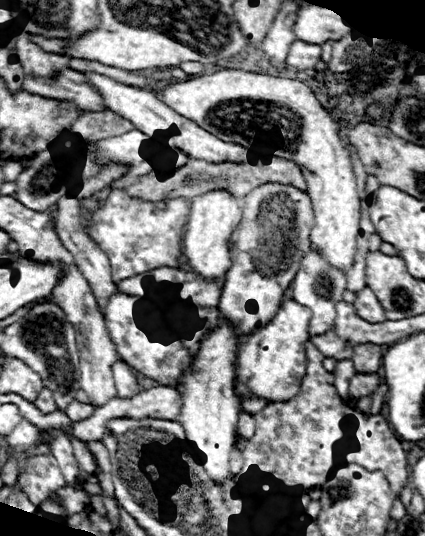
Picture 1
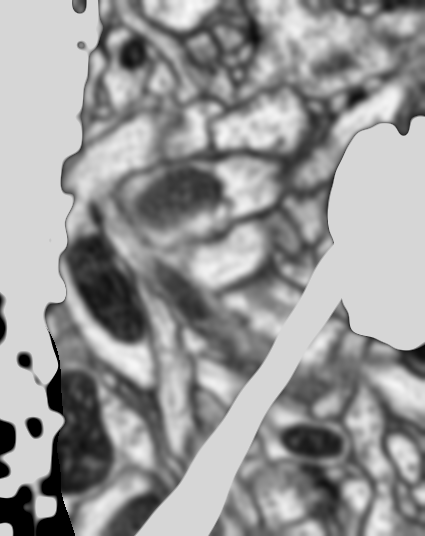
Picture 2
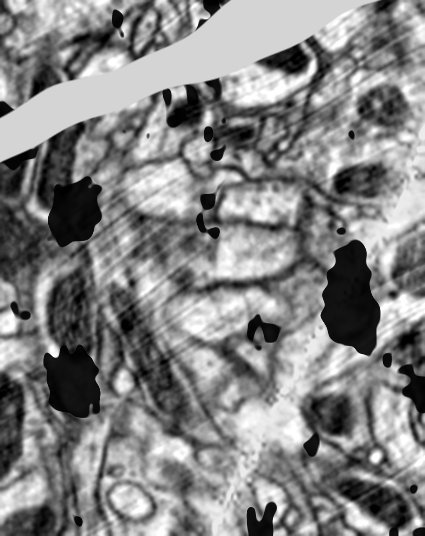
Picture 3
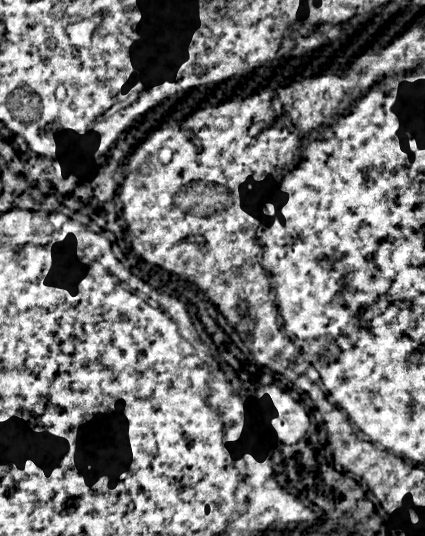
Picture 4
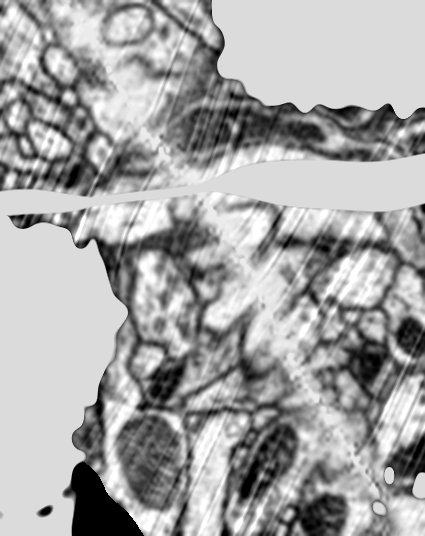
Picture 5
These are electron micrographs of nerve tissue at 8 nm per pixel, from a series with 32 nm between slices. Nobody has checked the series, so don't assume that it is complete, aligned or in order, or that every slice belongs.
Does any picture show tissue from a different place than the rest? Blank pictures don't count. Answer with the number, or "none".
4

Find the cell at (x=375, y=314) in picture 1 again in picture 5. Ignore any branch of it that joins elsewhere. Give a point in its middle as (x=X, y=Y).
(x=370, y=324)

